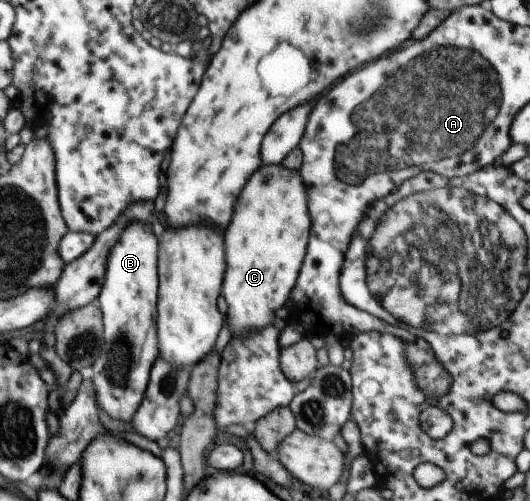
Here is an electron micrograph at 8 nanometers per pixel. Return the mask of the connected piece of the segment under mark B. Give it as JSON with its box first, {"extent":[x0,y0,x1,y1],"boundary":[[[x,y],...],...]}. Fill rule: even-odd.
{"extent":[93,220,159,421],"boundary":[[[135,220],[123,228],[119,242],[111,249],[107,259],[106,275],[96,303],[103,313],[103,351],[96,358],[93,386],[97,403],[112,419],[132,421],[138,406],[145,398],[149,373],[159,354],[156,318],[159,277],[158,245],[159,240],[152,233],[151,226]]]}

